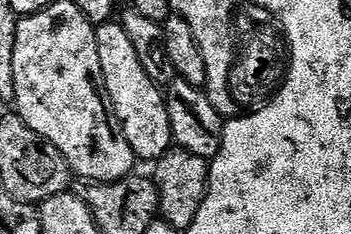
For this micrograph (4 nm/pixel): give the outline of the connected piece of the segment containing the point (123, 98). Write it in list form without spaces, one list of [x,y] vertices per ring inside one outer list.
[[[121,22],[97,24],[96,49],[100,53],[100,65],[106,82],[104,91],[114,102],[114,111],[122,122],[122,132],[128,145],[132,145],[134,154],[139,160],[161,159],[172,147],[163,88],[155,83],[152,77],[148,77],[148,73],[144,73],[144,65],[140,65],[140,57],[136,57],[136,45],[132,45]]]

